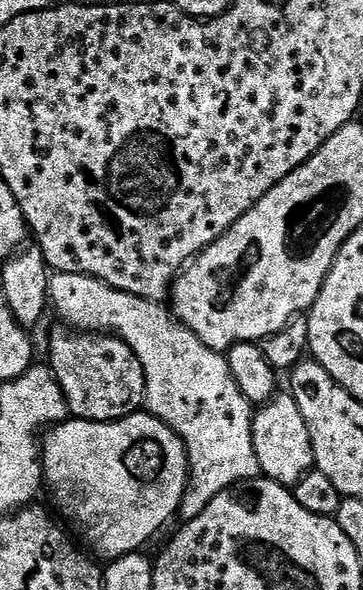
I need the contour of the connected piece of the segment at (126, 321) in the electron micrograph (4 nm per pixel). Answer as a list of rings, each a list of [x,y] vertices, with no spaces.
[[[53,273],[48,280],[48,296],[69,327],[121,338],[138,356],[144,369],[147,413],[174,428],[188,449],[188,487],[178,515],[181,523],[194,520],[223,490],[261,477],[252,435],[254,407],[242,396],[242,388],[238,388],[221,351],[206,348],[161,303],[115,290],[91,274]]]

